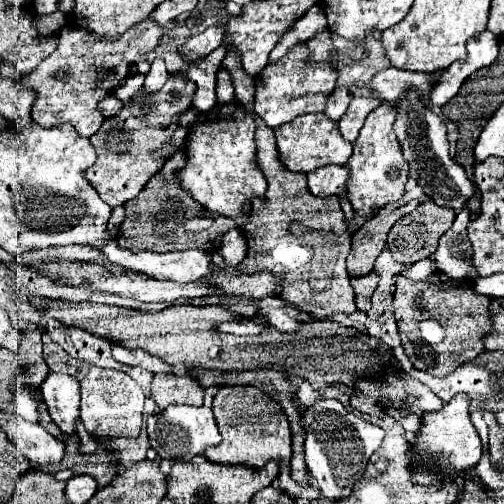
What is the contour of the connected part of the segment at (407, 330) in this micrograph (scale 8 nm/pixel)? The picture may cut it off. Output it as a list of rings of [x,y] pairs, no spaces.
[[[436,271],[424,281],[412,281],[408,277],[396,277],[394,293],[394,313],[398,331],[404,343],[404,351],[414,363],[416,369],[428,371],[434,377],[446,377],[462,363],[476,359],[484,351],[484,337],[492,333],[492,315],[490,315],[490,297],[476,293],[470,279],[448,279],[448,275]]]

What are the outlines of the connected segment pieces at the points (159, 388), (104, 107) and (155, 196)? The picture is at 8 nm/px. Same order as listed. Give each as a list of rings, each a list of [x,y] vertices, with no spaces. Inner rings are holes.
[[[156,375],[152,379],[152,399],[164,411],[168,405],[202,405],[204,389],[188,375]]]
[[[106,95],[106,97],[98,103],[98,111],[104,115],[104,119],[118,115],[122,107],[124,107],[124,105],[118,105],[118,99],[116,99],[114,95]]]
[[[180,149],[172,159],[168,159],[162,169],[146,183],[144,191],[132,199],[132,203],[126,205],[126,219],[120,225],[118,243],[122,249],[130,249],[134,253],[138,251],[154,251],[154,253],[168,253],[168,251],[182,251],[182,249],[202,249],[208,253],[216,253],[220,249],[220,239],[224,233],[234,229],[236,225],[232,219],[224,219],[220,215],[212,217],[214,225],[202,233],[188,233],[184,229],[184,223],[192,217],[202,217],[202,207],[184,191],[180,191],[180,185],[176,183],[176,169],[184,167],[186,153]]]

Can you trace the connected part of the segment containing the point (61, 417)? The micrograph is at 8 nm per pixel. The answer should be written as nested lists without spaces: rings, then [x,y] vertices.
[[[50,373],[40,387],[40,395],[60,431],[64,435],[76,435],[76,421],[80,419],[80,395],[76,379]]]

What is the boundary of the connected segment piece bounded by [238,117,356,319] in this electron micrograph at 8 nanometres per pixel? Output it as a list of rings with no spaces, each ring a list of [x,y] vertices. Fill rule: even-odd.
[[[256,117],[256,123],[256,161],[268,179],[268,201],[254,203],[252,223],[244,229],[248,255],[244,257],[244,263],[240,263],[238,271],[270,271],[280,279],[280,299],[314,319],[328,319],[336,313],[354,313],[356,295],[346,273],[346,257],[352,237],[346,229],[338,197],[314,197],[306,187],[306,175],[292,173],[280,163],[272,129],[260,117]]]

